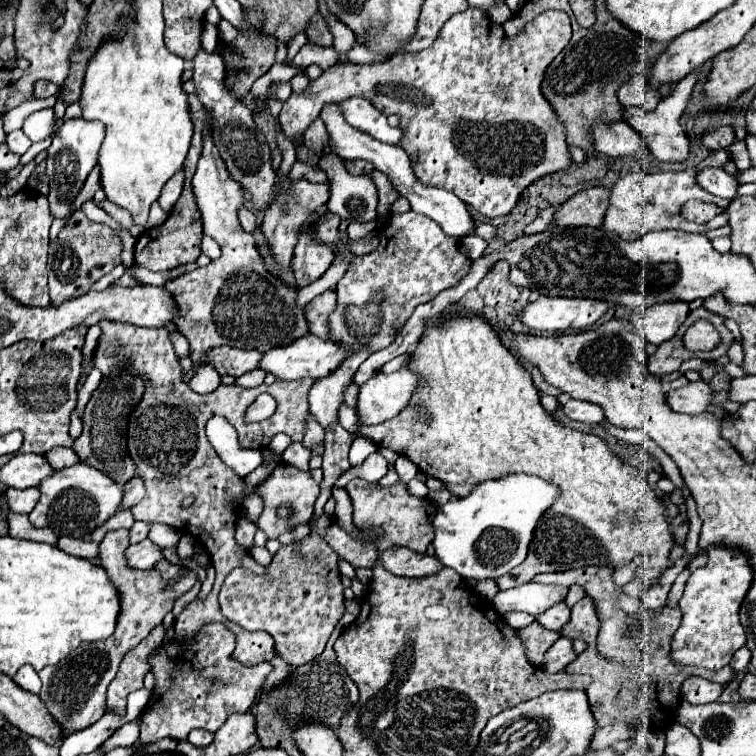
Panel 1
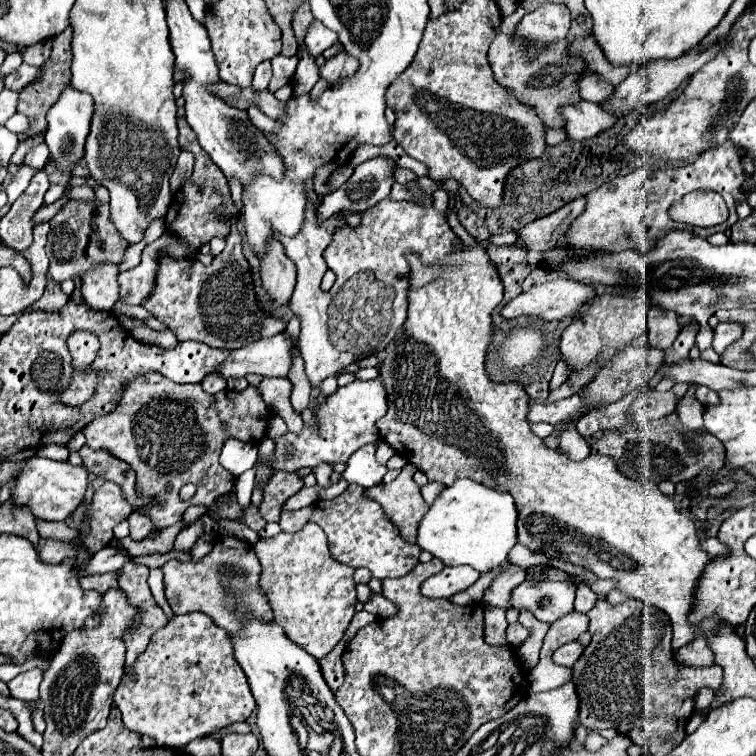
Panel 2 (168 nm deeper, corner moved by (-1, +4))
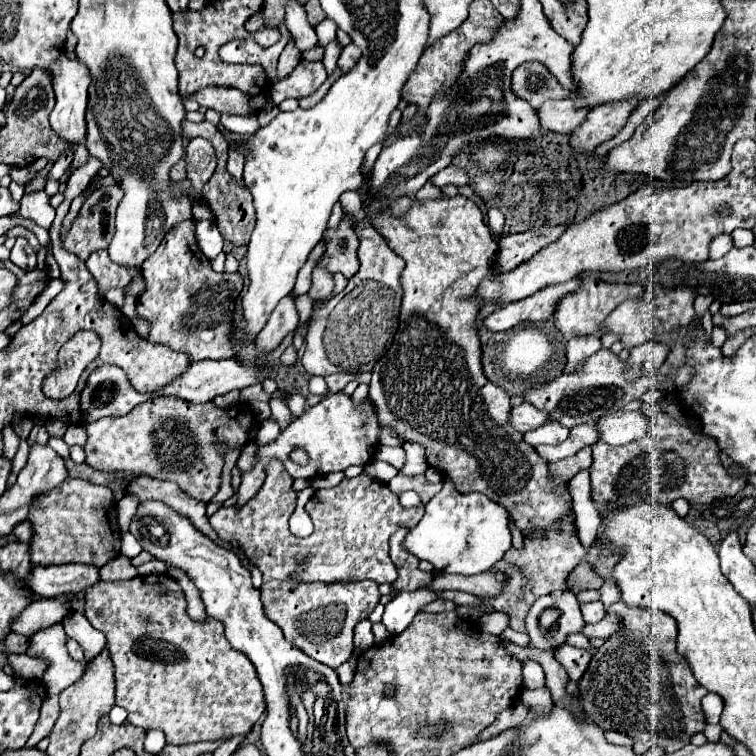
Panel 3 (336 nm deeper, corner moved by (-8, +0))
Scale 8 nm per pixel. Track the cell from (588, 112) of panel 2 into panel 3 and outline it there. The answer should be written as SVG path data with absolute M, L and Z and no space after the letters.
M567 98L559 102L545 102L537 110L537 114L545 130L559 132L559 134L571 134L583 124L583 120L589 114L589 108L587 106L579 108L573 98Z

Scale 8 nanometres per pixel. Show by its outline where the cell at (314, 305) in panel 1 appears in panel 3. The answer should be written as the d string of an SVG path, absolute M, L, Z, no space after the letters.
M317 266L313 270L313 284L311 284L311 290L309 290L309 296L313 300L321 300L321 298L327 298L331 296L335 288L335 282L333 282L333 274L327 270L327 268L321 268Z

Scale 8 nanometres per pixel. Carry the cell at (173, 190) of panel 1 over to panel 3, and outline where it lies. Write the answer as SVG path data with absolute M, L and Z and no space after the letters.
M205 138L189 140L189 146L185 152L185 162L187 162L187 178L193 184L191 196L199 198L199 190L203 188L203 184L211 178L211 174L215 170L213 146Z

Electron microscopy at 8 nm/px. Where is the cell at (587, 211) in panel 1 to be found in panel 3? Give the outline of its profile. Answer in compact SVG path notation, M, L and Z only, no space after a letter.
M541 226L537 230L525 230L519 234L509 234L499 240L497 252L497 270L509 272L531 260L539 250L555 242L567 226Z

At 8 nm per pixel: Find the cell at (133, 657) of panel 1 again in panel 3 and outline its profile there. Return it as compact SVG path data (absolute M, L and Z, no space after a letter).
M117 556L111 562L107 562L107 566L101 568L101 580L103 581L133 579L135 576L139 576L139 572L127 556Z

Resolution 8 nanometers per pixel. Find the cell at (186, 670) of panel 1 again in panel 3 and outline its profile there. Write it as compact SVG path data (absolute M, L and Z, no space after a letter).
M169 574L97 582L85 592L85 618L109 638L109 654L117 680L117 706L127 710L127 722L145 730L161 728L167 744L181 746L223 736L243 736L265 712L263 690L251 662L229 646L217 620L209 618L199 624L187 616L183 592Z

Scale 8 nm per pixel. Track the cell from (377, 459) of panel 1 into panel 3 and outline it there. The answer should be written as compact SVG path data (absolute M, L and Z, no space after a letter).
M379 446L379 450L375 450L375 458L385 460L395 468L401 468L405 462L405 450L403 446Z

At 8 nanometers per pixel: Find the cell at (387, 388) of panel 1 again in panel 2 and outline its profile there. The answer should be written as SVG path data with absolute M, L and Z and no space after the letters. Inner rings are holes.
M380 378L376 380L354 380L352 384L338 388L334 394L326 396L322 404L318 404L314 410L314 426L304 424L300 434L286 432L284 436L274 438L276 450L272 452L272 458L268 464L274 470L294 472L298 468L314 468L322 462L336 464L336 462L348 462L348 458L366 444L376 444L380 440L376 430L376 420L386 414L386 392ZM288 446L294 448L294 456L288 458L286 450Z

